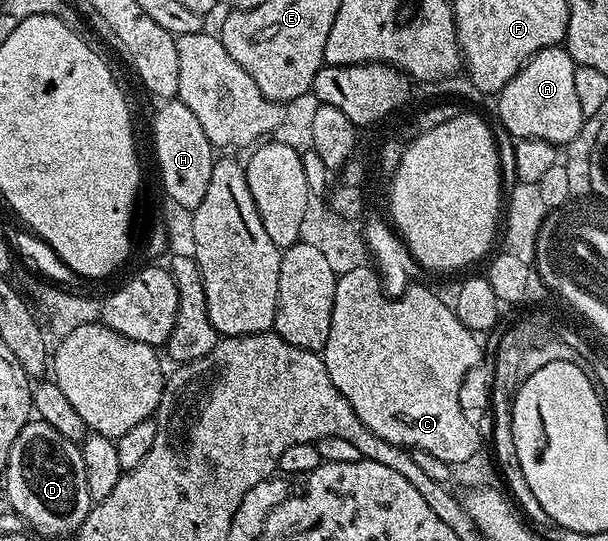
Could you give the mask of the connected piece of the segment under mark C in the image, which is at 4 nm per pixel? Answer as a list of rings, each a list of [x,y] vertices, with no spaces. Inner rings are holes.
[[[370,264],[336,276],[333,319],[329,323],[329,339],[321,351],[321,356],[325,363],[325,371],[329,371],[329,379],[333,379],[333,387],[337,387],[337,391],[341,391],[341,395],[345,395],[345,399],[349,399],[349,407],[353,407],[353,411],[357,411],[357,419],[361,419],[361,423],[365,423],[365,427],[369,427],[369,431],[373,431],[373,435],[394,445],[402,446],[408,451],[428,452],[454,467],[463,460],[469,459],[474,452],[481,448],[480,435],[477,429],[474,429],[472,424],[465,419],[458,399],[461,383],[465,379],[466,373],[481,360],[481,354],[479,354],[481,341],[476,334],[465,327],[465,323],[461,323],[461,319],[455,311],[441,303],[434,288],[426,289],[425,286],[417,284],[419,283],[411,283],[400,297],[388,297],[378,272]]]

